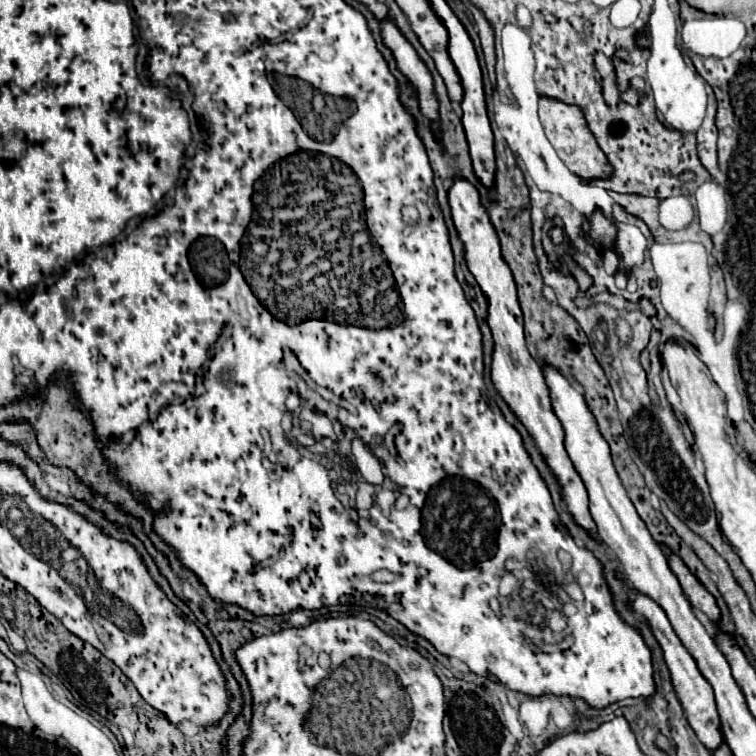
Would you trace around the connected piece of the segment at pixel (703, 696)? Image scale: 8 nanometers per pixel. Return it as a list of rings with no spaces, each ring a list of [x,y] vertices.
[[[631,589],[631,607],[635,609],[635,613],[641,613],[649,621],[649,625],[653,629],[653,635],[659,641],[663,653],[665,653],[665,663],[671,671],[671,681],[673,681],[677,697],[679,697],[679,701],[685,709],[689,725],[693,727],[693,731],[697,733],[697,737],[701,739],[701,743],[709,751],[717,751],[717,747],[721,747],[721,743],[723,743],[723,731],[721,731],[721,719],[717,719],[717,703],[713,703],[713,687],[709,687],[709,683],[705,683],[705,677],[701,675],[701,671],[697,671],[695,659],[683,647],[683,643],[675,635],[665,611],[655,601],[651,601],[649,597],[645,597],[645,595],[637,593],[635,589]]]

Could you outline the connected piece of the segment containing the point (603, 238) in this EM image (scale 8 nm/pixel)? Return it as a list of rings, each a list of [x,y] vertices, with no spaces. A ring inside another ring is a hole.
[[[597,209],[593,217],[589,219],[589,233],[601,247],[609,247],[615,243],[615,227],[609,219],[603,217],[603,213]]]

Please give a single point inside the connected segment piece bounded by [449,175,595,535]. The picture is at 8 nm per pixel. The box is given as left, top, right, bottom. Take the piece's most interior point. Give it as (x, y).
(517, 376)

